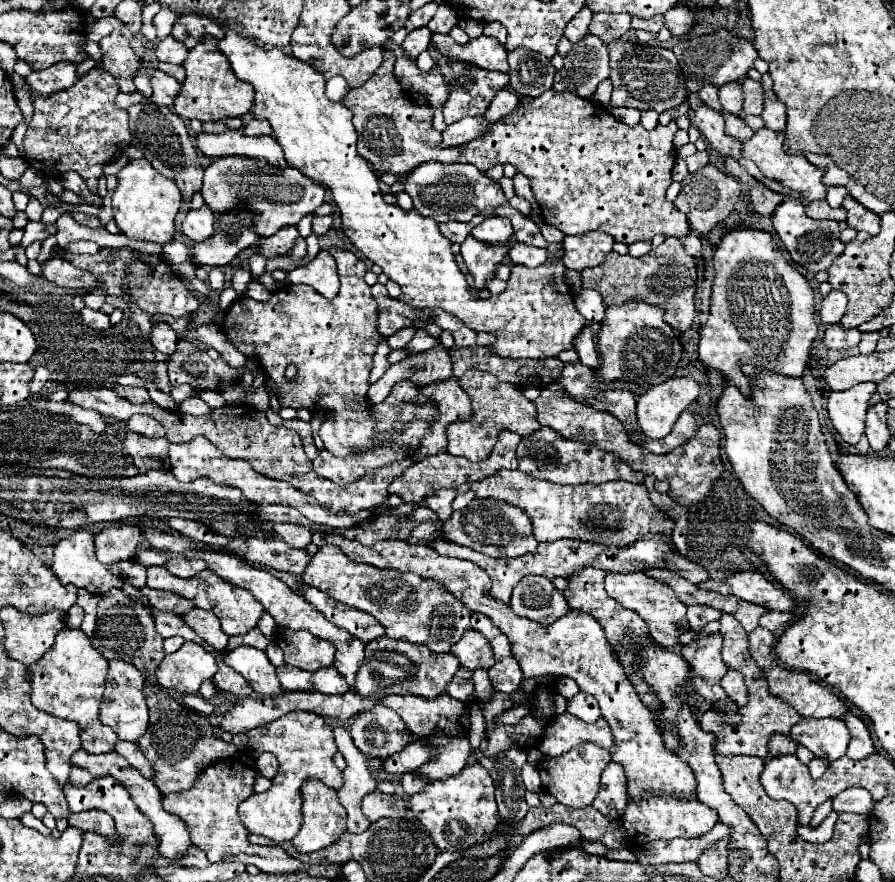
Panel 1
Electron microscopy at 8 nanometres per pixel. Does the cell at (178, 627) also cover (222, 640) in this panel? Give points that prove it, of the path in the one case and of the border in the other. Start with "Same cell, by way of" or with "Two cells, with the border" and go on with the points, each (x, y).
Two cells, with the border (183, 617), (184, 621), (186, 621), (186, 623), (204, 641), (206, 641), (206, 643), (208, 643), (208, 645), (211, 645), (211, 648)

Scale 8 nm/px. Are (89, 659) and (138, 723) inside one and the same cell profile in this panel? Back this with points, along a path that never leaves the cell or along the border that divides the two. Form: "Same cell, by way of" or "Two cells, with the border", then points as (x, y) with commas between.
Two cells, with the border (109, 660), (105, 691), (99, 706), (99, 718), (104, 725), (114, 730), (119, 740)

